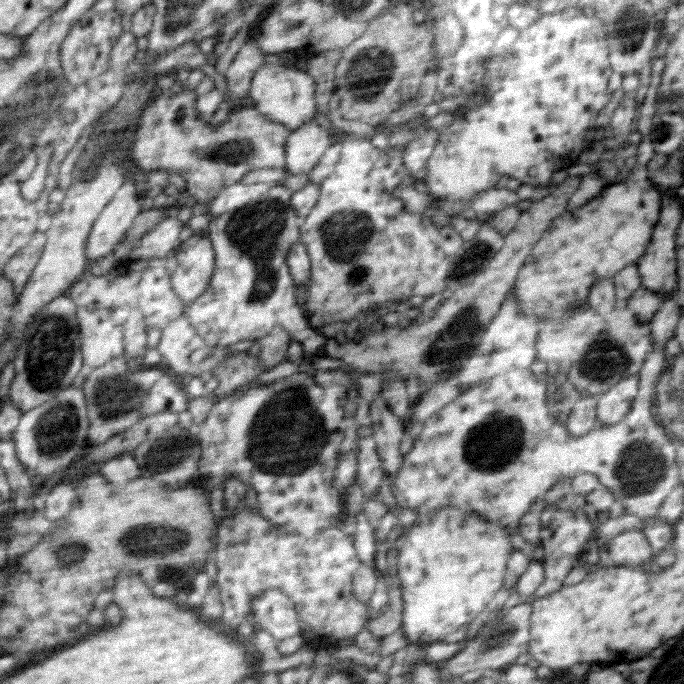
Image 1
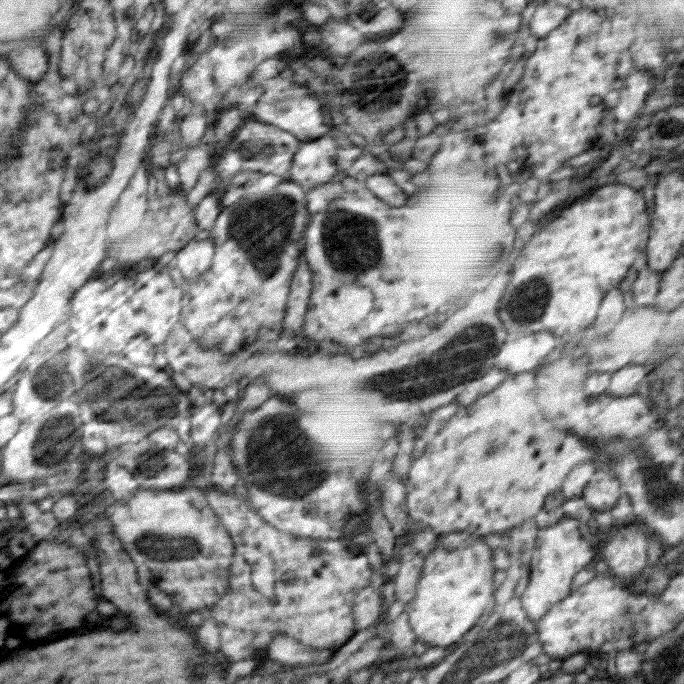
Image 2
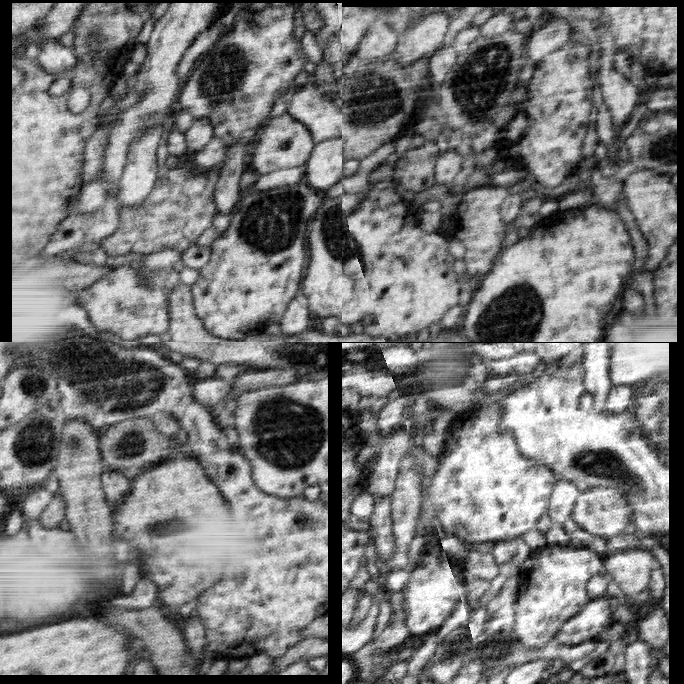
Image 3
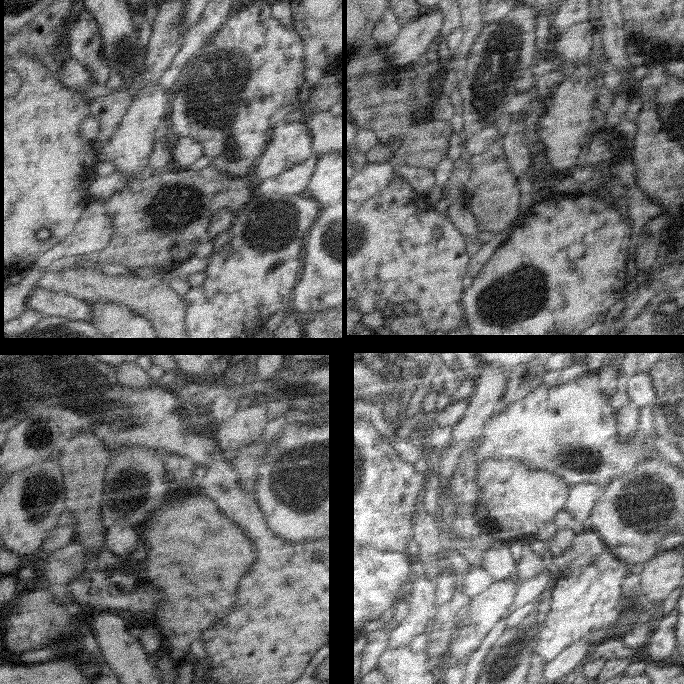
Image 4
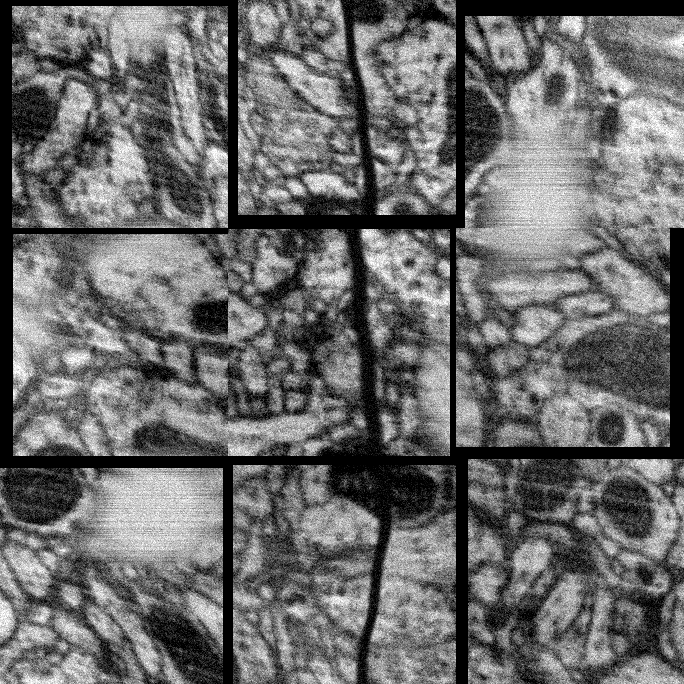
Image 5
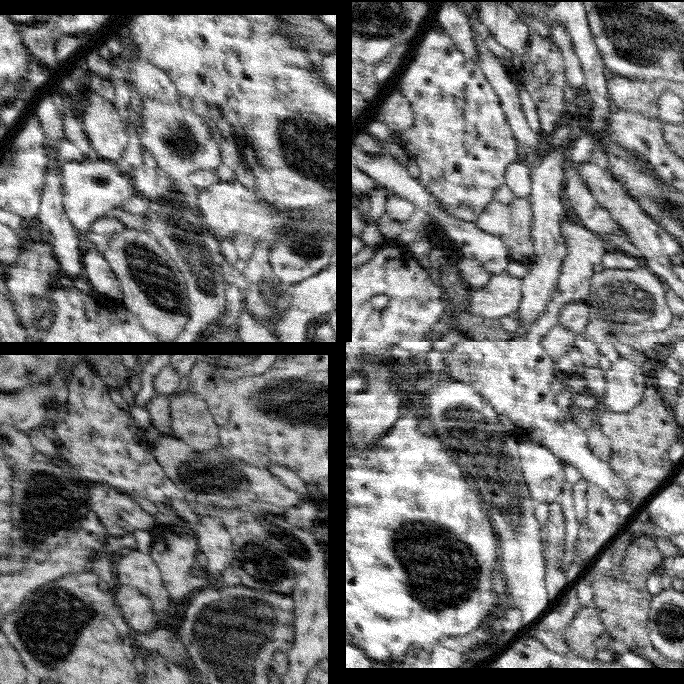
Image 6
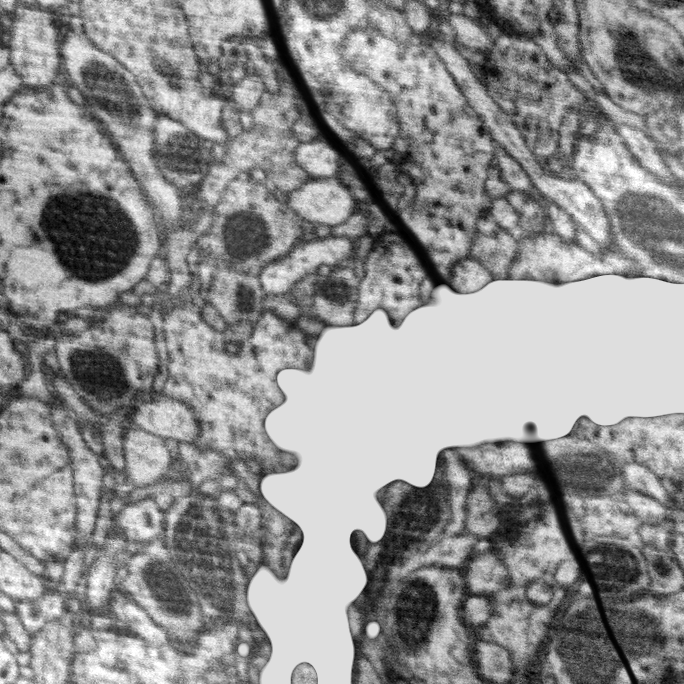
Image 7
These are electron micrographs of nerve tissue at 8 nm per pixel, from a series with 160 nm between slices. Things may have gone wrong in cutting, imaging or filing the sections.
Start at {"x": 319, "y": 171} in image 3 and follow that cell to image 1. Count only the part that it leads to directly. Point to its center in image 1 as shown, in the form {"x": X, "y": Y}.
{"x": 305, "y": 146}

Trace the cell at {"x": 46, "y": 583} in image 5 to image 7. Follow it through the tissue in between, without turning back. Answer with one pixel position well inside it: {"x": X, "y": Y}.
{"x": 13, "y": 578}

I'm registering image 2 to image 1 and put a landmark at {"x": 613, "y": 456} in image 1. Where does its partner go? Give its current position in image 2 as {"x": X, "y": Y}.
{"x": 611, "y": 444}

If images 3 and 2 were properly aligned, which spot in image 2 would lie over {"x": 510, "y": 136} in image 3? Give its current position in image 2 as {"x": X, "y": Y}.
{"x": 524, "y": 120}

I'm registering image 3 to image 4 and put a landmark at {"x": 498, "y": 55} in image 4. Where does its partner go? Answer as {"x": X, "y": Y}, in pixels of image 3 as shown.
{"x": 489, "y": 81}

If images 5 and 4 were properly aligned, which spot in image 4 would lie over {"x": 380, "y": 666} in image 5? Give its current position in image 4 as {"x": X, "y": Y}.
{"x": 282, "y": 666}

